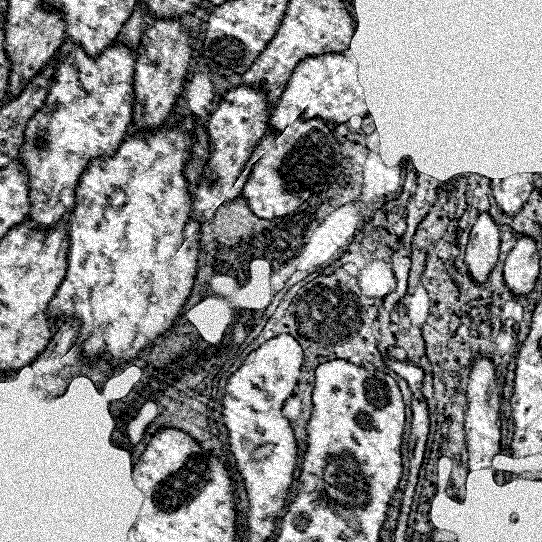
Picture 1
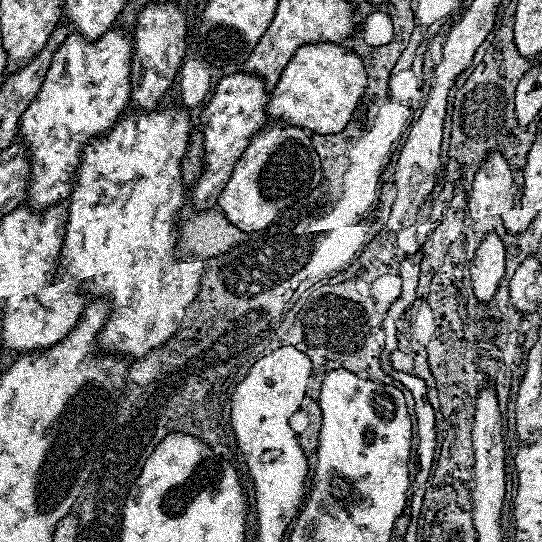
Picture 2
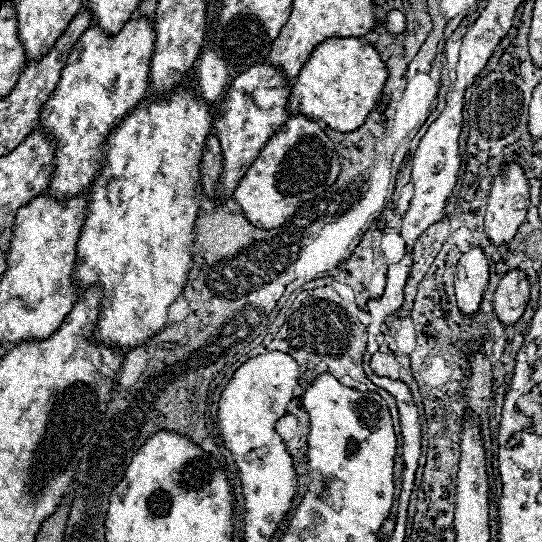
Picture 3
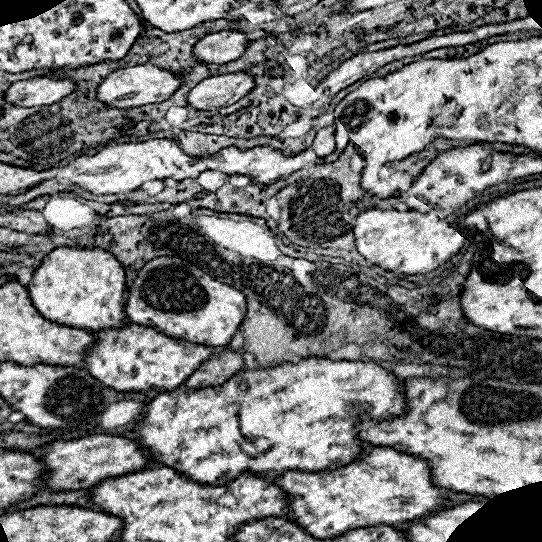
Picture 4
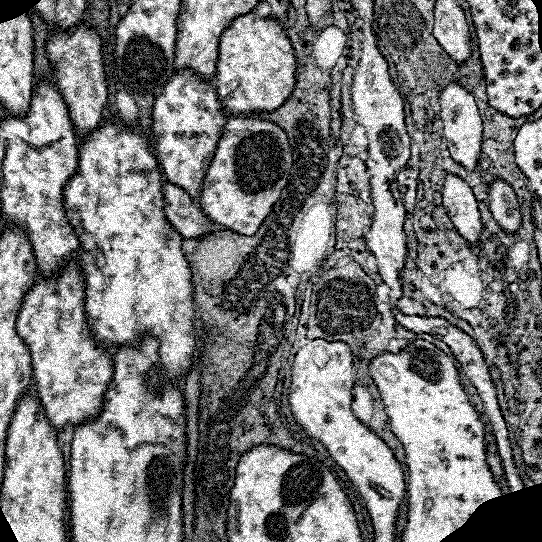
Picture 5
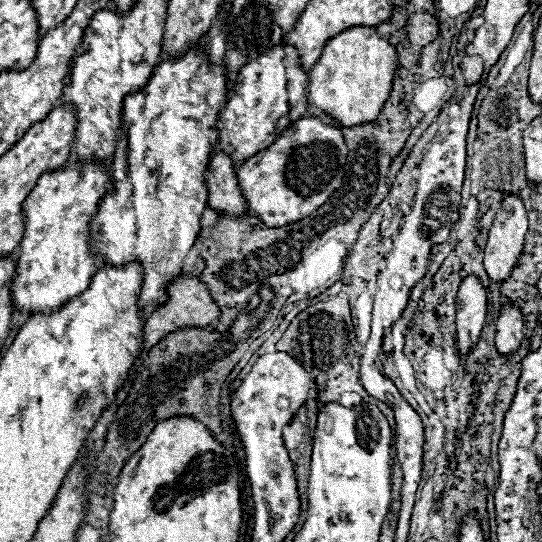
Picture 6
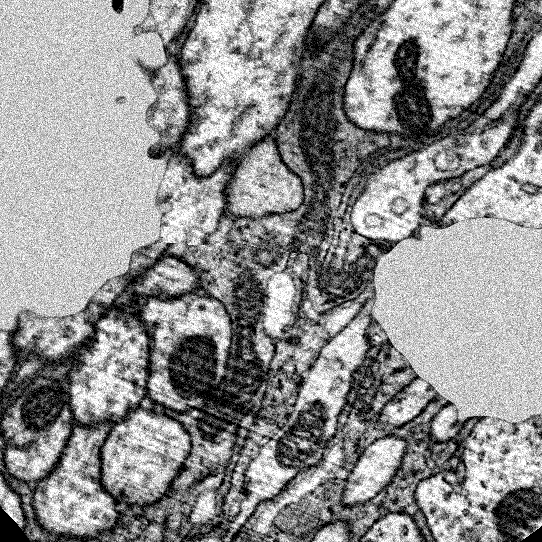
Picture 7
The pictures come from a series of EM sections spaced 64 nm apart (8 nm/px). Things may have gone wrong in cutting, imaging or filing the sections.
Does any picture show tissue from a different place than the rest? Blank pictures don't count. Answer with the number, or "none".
none

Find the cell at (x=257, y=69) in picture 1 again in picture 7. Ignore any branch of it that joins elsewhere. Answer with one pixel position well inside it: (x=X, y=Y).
(x=72, y=502)

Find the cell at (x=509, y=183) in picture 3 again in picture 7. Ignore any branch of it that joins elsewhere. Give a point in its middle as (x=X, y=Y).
(x=374, y=471)

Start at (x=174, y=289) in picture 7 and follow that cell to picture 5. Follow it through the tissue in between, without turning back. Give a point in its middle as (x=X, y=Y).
(x=184, y=213)

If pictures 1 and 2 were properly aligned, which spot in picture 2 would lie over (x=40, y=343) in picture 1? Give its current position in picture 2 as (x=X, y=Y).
(x=63, y=331)

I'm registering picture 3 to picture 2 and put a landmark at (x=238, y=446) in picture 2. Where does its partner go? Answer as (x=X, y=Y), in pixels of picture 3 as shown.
(x=223, y=448)

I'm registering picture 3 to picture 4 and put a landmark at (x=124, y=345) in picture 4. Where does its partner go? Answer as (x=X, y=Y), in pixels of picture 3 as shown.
(x=274, y=100)

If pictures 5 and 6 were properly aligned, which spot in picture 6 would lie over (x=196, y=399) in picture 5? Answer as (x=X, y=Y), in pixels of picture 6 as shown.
(x=147, y=352)

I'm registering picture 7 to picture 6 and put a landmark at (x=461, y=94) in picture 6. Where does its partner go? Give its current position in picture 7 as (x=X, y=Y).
(x=221, y=527)

